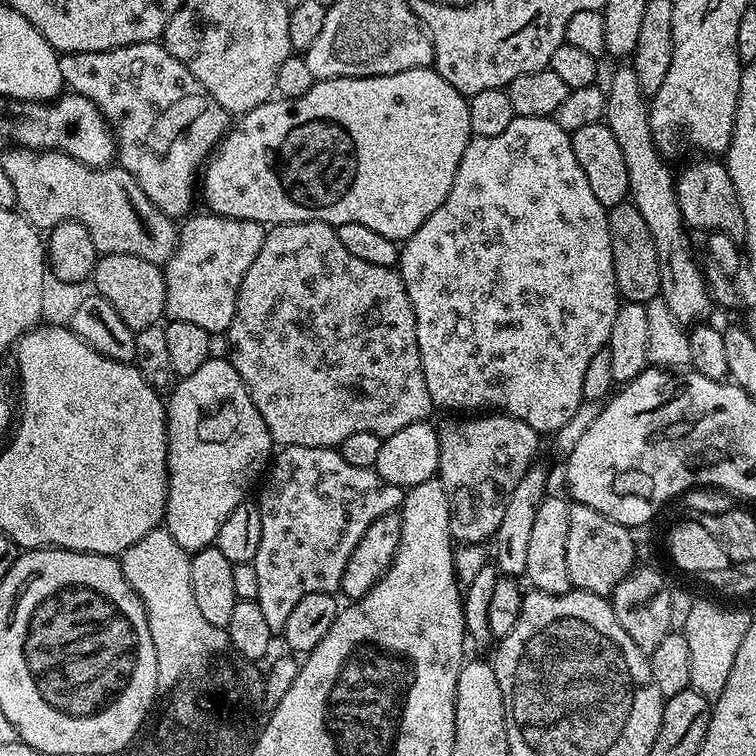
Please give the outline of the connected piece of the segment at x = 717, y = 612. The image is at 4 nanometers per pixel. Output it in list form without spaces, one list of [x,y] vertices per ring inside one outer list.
[[[696,600],[689,606],[682,631],[690,645],[690,686],[709,702],[716,701],[722,690],[726,690],[738,646],[742,646],[742,638],[746,638],[746,630],[750,630],[753,618],[753,613],[743,612],[740,608],[727,608],[712,600]]]

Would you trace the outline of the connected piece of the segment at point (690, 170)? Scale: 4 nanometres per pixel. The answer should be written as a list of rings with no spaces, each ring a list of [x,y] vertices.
[[[696,158],[693,164],[685,166],[676,176],[676,193],[678,206],[682,210],[682,218],[689,229],[701,228],[704,234],[709,232],[725,232],[743,241],[746,234],[746,218],[742,214],[742,206],[738,194],[734,190],[734,182],[730,178],[727,167],[716,158]]]

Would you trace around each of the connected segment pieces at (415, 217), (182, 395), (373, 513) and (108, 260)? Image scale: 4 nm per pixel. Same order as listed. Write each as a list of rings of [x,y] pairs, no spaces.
[[[435,67],[411,68],[398,74],[385,76],[347,76],[333,80],[316,80],[298,98],[273,98],[262,106],[243,113],[224,133],[215,152],[208,157],[202,169],[202,200],[208,203],[207,211],[213,216],[229,216],[235,220],[253,220],[265,226],[278,224],[293,224],[294,222],[326,222],[330,225],[346,222],[362,222],[362,226],[370,226],[370,230],[382,234],[397,242],[408,240],[446,202],[446,194],[450,194],[450,186],[454,186],[454,174],[458,174],[458,162],[462,162],[462,154],[472,139],[470,126],[470,110],[466,97],[446,78],[436,73]]]
[[[210,358],[205,364],[198,366],[198,370],[194,370],[194,374],[177,379],[176,387],[167,397],[166,411],[168,414],[168,501],[164,507],[163,523],[174,538],[174,542],[178,542],[178,546],[182,546],[191,554],[215,545],[218,530],[222,530],[222,522],[226,522],[226,518],[230,518],[230,514],[234,514],[236,507],[249,499],[248,491],[252,487],[255,489],[261,483],[274,456],[274,441],[270,430],[266,430],[266,422],[262,422],[262,414],[258,414],[242,378],[238,378],[238,370],[234,370],[234,366],[227,359],[213,360]]]
[[[314,446],[281,447],[259,492],[262,542],[252,561],[258,570],[256,604],[262,606],[262,615],[274,634],[283,633],[286,618],[306,594],[340,592],[346,562],[362,534],[387,512],[397,511],[406,495],[405,489],[386,482],[375,468],[350,466],[336,448]]]
[[[104,254],[97,259],[90,280],[96,283],[98,295],[114,306],[122,322],[126,322],[132,332],[141,332],[146,330],[146,326],[161,323],[166,302],[166,282],[161,265],[146,262],[146,258],[138,258],[134,254]]]

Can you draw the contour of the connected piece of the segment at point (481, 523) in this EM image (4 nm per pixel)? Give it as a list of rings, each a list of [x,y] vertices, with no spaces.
[[[472,414],[439,429],[438,479],[448,495],[448,525],[453,541],[461,545],[492,538],[514,488],[537,459],[541,433],[507,414]]]

